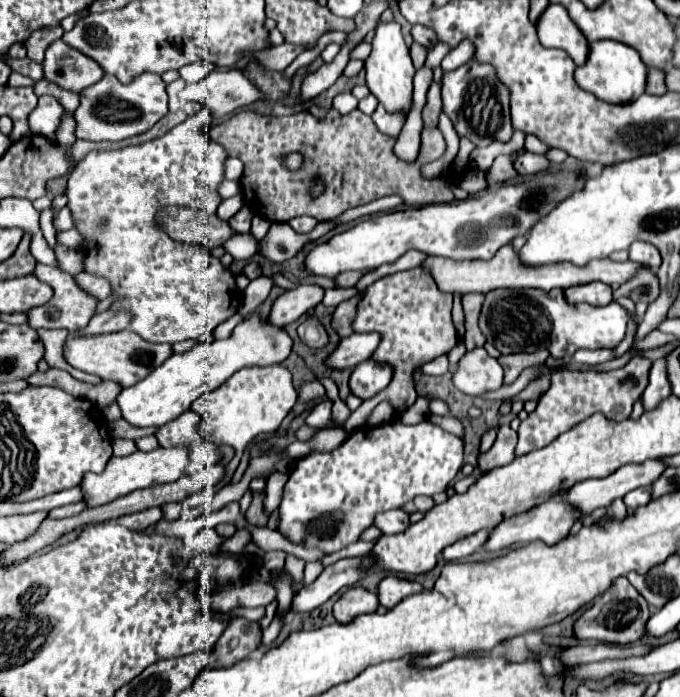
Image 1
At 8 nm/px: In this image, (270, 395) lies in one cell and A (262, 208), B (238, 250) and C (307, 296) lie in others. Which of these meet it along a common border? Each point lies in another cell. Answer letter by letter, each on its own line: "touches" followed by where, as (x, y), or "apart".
A: apart
B: apart
C: apart

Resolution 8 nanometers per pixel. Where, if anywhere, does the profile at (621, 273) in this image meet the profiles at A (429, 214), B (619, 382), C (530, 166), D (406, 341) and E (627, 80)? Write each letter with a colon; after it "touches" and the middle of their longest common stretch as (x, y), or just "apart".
A: touches (469, 259)
B: apart
C: apart
D: touches (435, 281)
E: apart

